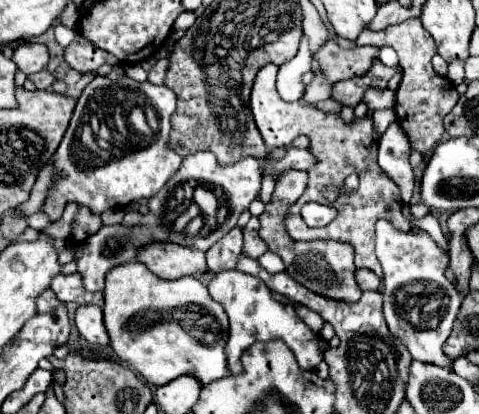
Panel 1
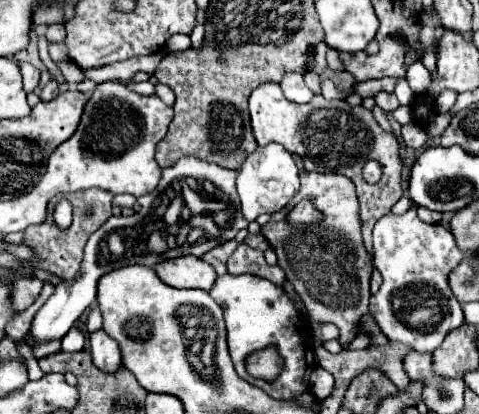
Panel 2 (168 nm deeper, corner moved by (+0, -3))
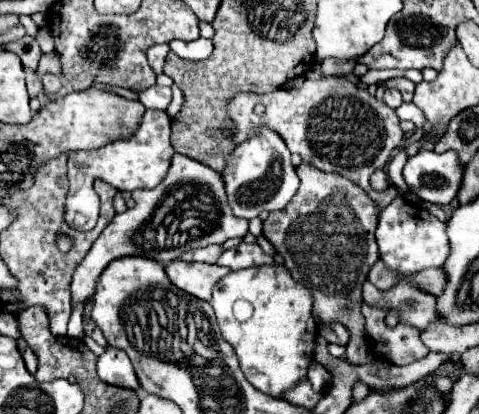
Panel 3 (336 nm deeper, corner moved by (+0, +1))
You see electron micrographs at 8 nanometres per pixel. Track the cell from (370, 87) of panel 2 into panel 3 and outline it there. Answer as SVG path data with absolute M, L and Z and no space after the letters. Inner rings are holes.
M391 79L385 83L389 89L399 89L403 93L403 101L413 101L413 91L415 91L415 83L411 83L409 79Z

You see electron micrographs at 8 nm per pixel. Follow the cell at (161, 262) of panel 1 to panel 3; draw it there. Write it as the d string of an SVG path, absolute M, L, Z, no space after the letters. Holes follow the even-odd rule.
M171 261L165 267L169 279L179 289L191 293L197 299L211 301L211 289L219 279L223 279L231 269L221 265L205 265L205 263L187 263L187 261Z

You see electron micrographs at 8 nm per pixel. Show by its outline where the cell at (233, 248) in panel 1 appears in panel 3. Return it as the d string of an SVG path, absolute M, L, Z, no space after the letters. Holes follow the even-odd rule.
M209 245L209 247L193 249L193 251L185 253L181 259L185 259L185 261L201 261L201 263L217 263L221 253L223 253L221 245Z

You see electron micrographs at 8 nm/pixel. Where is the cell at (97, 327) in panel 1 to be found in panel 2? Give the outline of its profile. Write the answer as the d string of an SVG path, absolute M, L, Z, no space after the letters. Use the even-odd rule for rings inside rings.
M99 329L97 333L89 335L89 345L91 345L91 355L93 355L93 363L107 371L113 373L121 367L121 351L117 341L113 341L109 335L105 335L103 329Z

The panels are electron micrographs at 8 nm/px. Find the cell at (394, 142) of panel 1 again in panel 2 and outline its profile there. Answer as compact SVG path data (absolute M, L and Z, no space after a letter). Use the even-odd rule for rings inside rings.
M417 206L411 207L403 215L385 215L375 223L373 229L373 265L383 275L383 283L375 295L371 295L369 311L379 323L381 331L397 343L411 347L417 353L433 353L435 345L441 345L445 335L459 327L463 319L461 305L455 301L453 291L449 289L449 273L463 259L463 253L457 249L455 239L449 229L441 225L427 225L419 221Z

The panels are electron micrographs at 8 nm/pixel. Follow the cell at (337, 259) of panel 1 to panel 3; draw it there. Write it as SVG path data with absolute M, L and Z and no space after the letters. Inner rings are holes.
M301 163L297 167L297 175L301 179L301 187L297 195L291 199L291 203L283 211L273 211L263 221L263 235L273 243L275 251L285 259L285 267L291 271L295 281L301 281L305 287L313 291L313 315L321 325L339 321L343 323L349 333L351 341L347 345L347 359L355 365L363 365L371 359L371 349L365 343L363 335L363 315L361 315L361 285L367 279L367 273L371 265L379 259L377 243L375 243L375 227L379 221L381 209L373 205L373 199L357 185L353 185L349 179L319 171L313 165Z

